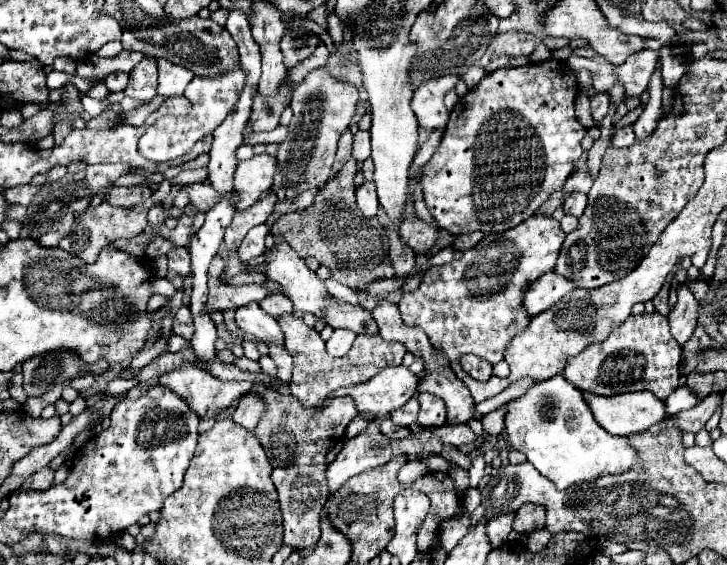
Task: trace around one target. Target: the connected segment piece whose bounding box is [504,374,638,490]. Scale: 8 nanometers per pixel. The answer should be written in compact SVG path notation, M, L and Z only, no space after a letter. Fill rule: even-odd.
M562 374L534 382L524 396L508 402L504 424L512 448L522 452L558 490L566 490L578 482L592 482L602 474L622 474L638 462L628 438L608 434L594 420L584 394Z

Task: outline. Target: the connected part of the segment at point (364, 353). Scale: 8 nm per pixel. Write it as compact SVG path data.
M284 314L278 318L278 322L280 322L282 334L284 334L284 346L290 352L290 356L294 358L290 392L306 408L314 408L320 400L324 400L332 390L336 390L340 386L354 386L354 384L368 382L386 366L402 364L402 358L406 354L406 348L402 348L402 344L386 344L380 336L358 334L348 356L334 360L326 352L324 340L320 338L320 334L314 328L306 326L302 318L296 318L294 314Z

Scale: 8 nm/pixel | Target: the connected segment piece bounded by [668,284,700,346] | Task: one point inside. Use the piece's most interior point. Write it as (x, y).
(683, 319)

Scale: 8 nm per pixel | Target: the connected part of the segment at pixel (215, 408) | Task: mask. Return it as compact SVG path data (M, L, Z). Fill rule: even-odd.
M184 364L182 368L166 374L160 378L160 384L164 388L170 388L176 396L180 396L182 400L186 400L186 404L190 406L190 410L200 416L200 418L214 418L216 414L220 414L222 410L230 408L230 404L234 400L238 400L240 396L244 396L246 392L252 390L252 382L246 382L246 380L237 382L237 381L228 381L222 382L214 376L210 376L208 372L202 372L202 368L196 368L192 364Z

